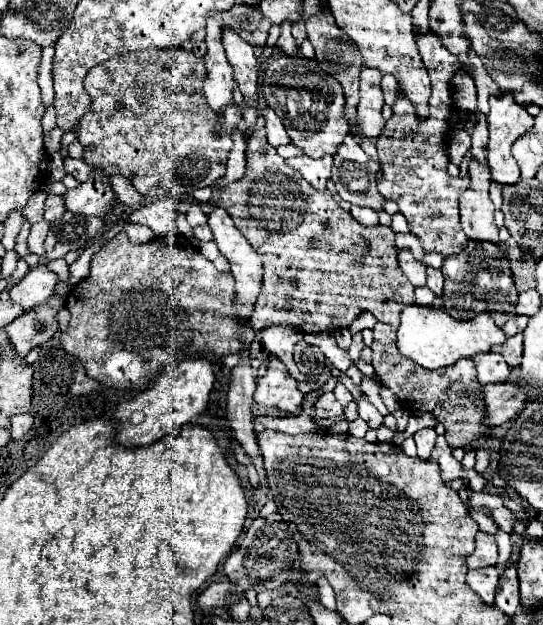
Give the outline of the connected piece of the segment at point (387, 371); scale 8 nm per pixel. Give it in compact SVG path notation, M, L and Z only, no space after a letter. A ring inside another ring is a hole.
M377 322L373 328L373 360L371 366L379 382L389 388L407 410L431 412L437 422L445 426L445 440L449 448L473 448L479 436L491 438L491 424L485 420L485 402L483 402L483 386L477 380L477 370L473 360L459 360L455 366L427 370L409 358L405 358L397 350L397 330L389 324Z

